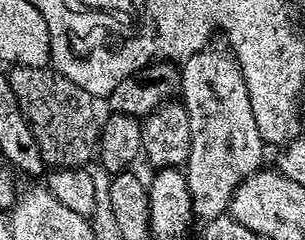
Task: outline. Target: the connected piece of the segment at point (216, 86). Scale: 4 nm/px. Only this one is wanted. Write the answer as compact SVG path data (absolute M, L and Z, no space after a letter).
M205 50L183 61L180 68L179 91L184 92L182 103L190 114L190 130L192 131L192 145L190 158L186 165L188 189L192 195L192 210L201 221L207 222L215 216L225 215L232 203L241 183L250 178L255 172L261 171L264 160L266 141L260 136L258 122L254 122L254 110L250 106L248 97L248 83L235 56L224 52Z

